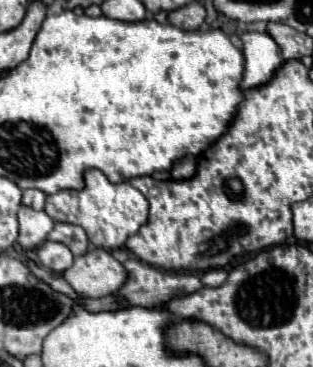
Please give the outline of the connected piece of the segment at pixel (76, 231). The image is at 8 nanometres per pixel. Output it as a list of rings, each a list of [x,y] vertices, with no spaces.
[[[55,222],[55,228],[51,230],[51,234],[47,238],[53,242],[63,242],[73,252],[73,256],[81,256],[89,248],[89,240],[87,240],[85,230],[75,224]]]

